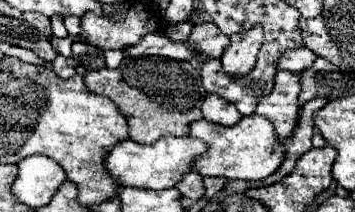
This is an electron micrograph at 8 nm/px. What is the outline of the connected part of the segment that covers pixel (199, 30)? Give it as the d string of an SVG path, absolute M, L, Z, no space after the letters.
M200 22L192 28L190 44L198 44L200 56L212 56L220 58L226 46L230 44L230 38L220 32L220 28L214 22Z

